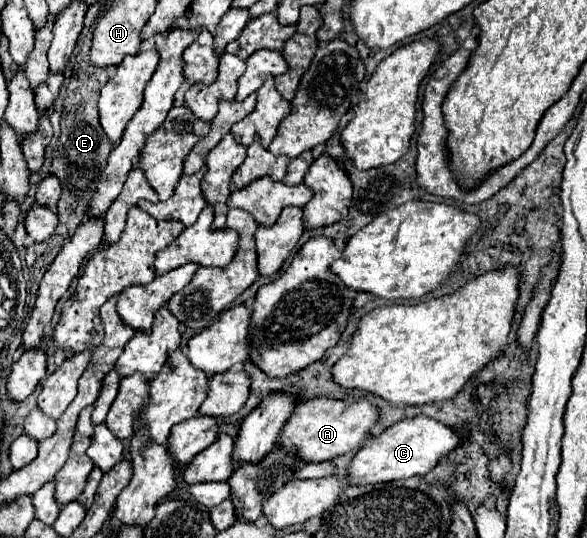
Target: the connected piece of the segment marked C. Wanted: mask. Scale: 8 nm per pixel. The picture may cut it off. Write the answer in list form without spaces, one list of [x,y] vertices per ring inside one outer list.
[[[415,416],[409,420],[401,420],[387,428],[383,434],[375,436],[371,444],[363,446],[349,462],[347,476],[351,486],[361,484],[387,484],[393,480],[403,480],[411,476],[427,474],[443,456],[447,456],[455,446],[463,442],[465,434],[459,434],[459,430],[447,428],[441,422],[429,418],[429,416]]]

